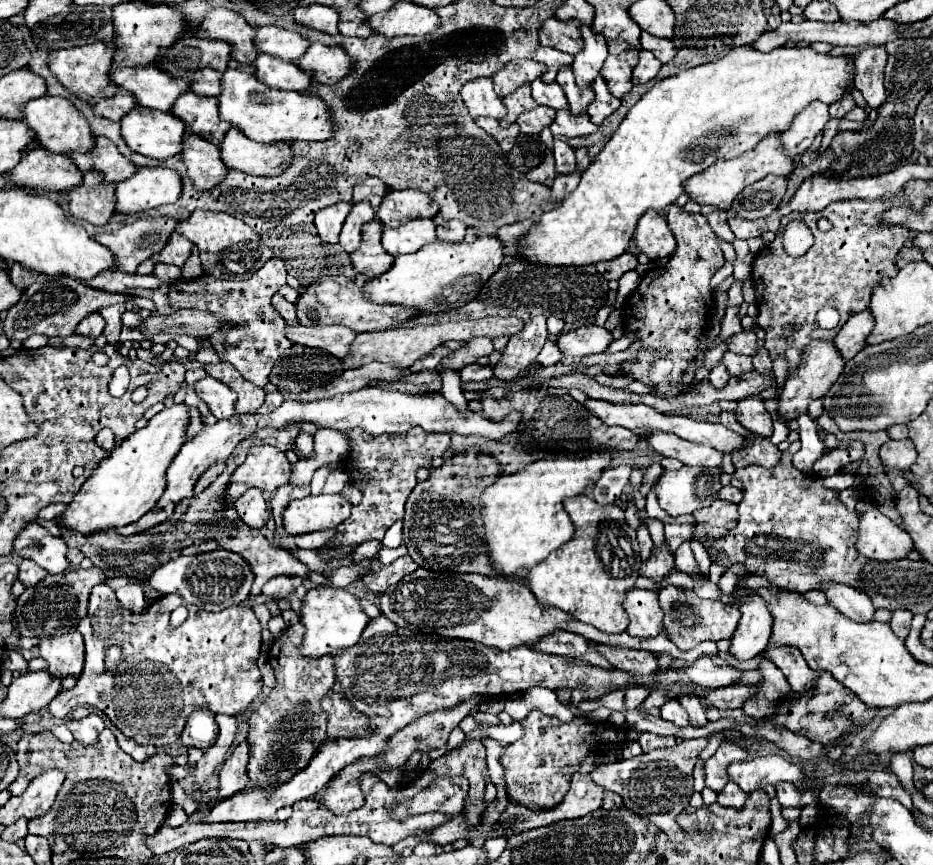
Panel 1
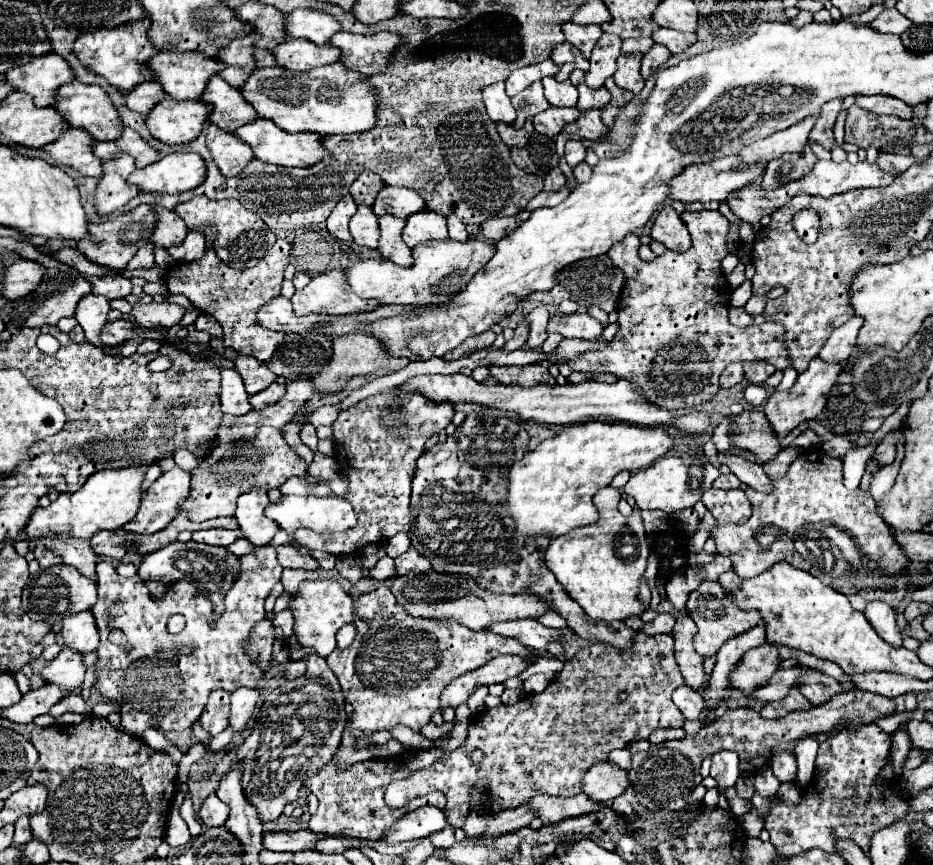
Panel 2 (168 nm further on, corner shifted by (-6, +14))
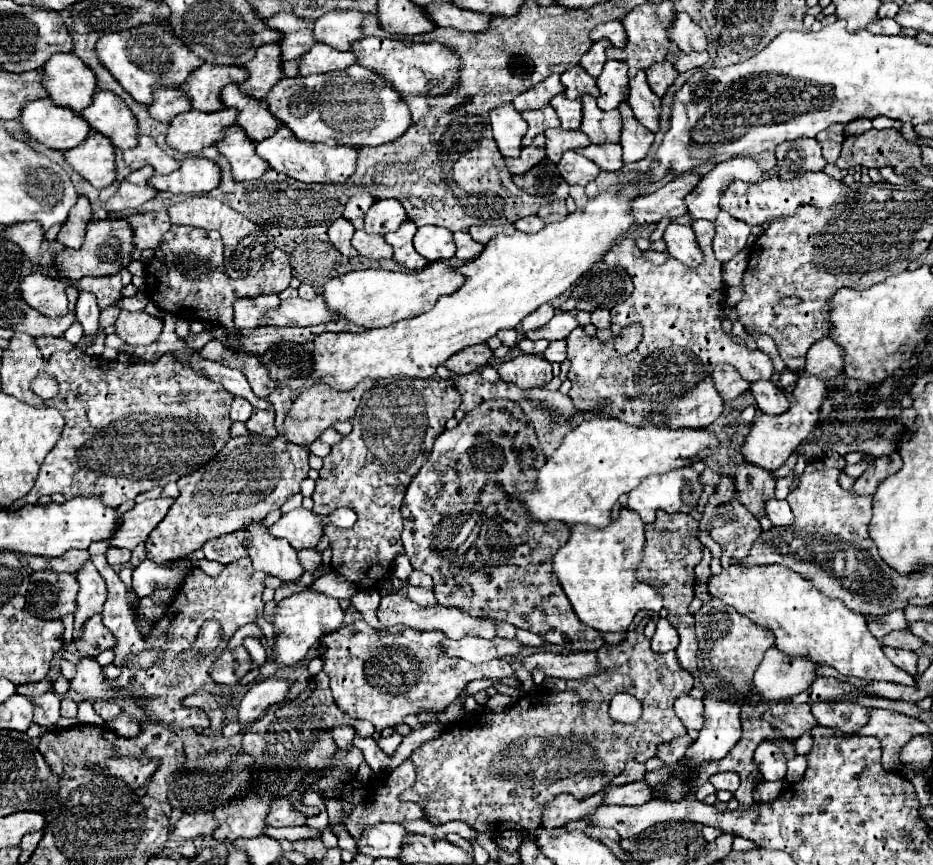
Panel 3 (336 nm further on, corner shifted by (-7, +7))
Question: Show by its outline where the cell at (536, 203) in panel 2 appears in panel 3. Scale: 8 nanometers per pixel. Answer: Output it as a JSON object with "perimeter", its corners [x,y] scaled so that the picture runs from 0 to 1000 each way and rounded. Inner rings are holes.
{"perimeter":[[[570,249],[570,251],[555,253],[551,260],[553,260],[553,265],[555,265],[555,267],[562,267],[562,269],[572,269],[572,267],[579,267],[579,265],[583,262],[583,253],[581,253],[581,251]]]}

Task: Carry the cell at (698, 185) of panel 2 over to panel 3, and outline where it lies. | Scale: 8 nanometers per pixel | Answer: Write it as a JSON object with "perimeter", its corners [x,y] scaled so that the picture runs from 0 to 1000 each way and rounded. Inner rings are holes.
{"perimeter":[[[735,200],[731,205],[720,207],[705,221],[697,225],[686,225],[677,235],[677,246],[686,260],[705,258],[710,251],[729,251],[737,246],[733,237],[733,228],[746,218],[752,202]]]}

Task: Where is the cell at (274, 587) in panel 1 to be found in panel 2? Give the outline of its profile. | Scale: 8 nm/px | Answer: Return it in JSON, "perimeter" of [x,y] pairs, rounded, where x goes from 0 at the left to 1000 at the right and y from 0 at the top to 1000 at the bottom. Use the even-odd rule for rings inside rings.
{"perimeter":[[[299,631],[297,645],[303,657],[325,657],[325,659],[340,659],[342,652],[333,640],[323,640],[316,631]]]}

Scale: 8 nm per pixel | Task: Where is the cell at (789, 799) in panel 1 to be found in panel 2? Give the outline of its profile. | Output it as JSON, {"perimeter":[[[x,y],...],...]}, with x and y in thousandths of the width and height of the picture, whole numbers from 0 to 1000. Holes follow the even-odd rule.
{"perimeter":[[[831,869],[826,874],[826,890],[829,890],[831,899],[835,899],[837,904],[850,904],[854,897],[852,874],[846,869]]]}

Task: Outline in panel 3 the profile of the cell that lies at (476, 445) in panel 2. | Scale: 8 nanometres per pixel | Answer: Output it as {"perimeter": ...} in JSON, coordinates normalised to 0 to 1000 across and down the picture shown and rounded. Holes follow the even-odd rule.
{"perimeter":[[[521,464],[499,477],[489,496],[476,498],[452,538],[450,547],[437,561],[431,584],[433,637],[444,658],[465,669],[465,688],[472,699],[487,699],[510,713],[529,713],[579,734],[585,743],[605,743],[613,753],[639,753],[647,743],[645,732],[620,718],[609,690],[592,662],[592,642],[611,621],[611,612],[598,602],[581,607],[559,584],[557,570],[570,565],[574,545],[585,528],[577,514],[574,501],[553,464]]]}

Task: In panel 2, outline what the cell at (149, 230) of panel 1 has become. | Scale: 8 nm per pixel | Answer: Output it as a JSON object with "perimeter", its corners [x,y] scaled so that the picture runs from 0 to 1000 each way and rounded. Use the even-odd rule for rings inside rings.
{"perimeter":[[[151,236],[140,245],[134,245],[121,254],[108,257],[108,259],[95,259],[95,275],[89,275],[83,280],[83,289],[89,291],[98,303],[119,310],[119,312],[132,312],[136,310],[138,301],[145,296],[147,287],[151,287],[155,280],[160,280],[160,273],[166,261],[166,245],[162,238]]]}

